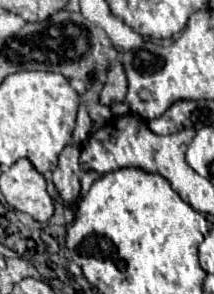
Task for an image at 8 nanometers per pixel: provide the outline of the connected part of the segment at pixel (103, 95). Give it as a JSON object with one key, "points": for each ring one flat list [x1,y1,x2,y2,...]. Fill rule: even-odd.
{"points":[[114,62,106,72,106,82,100,92,100,104,110,106,114,102,124,102,126,88,128,88,128,82,126,82,124,68,120,62]]}

